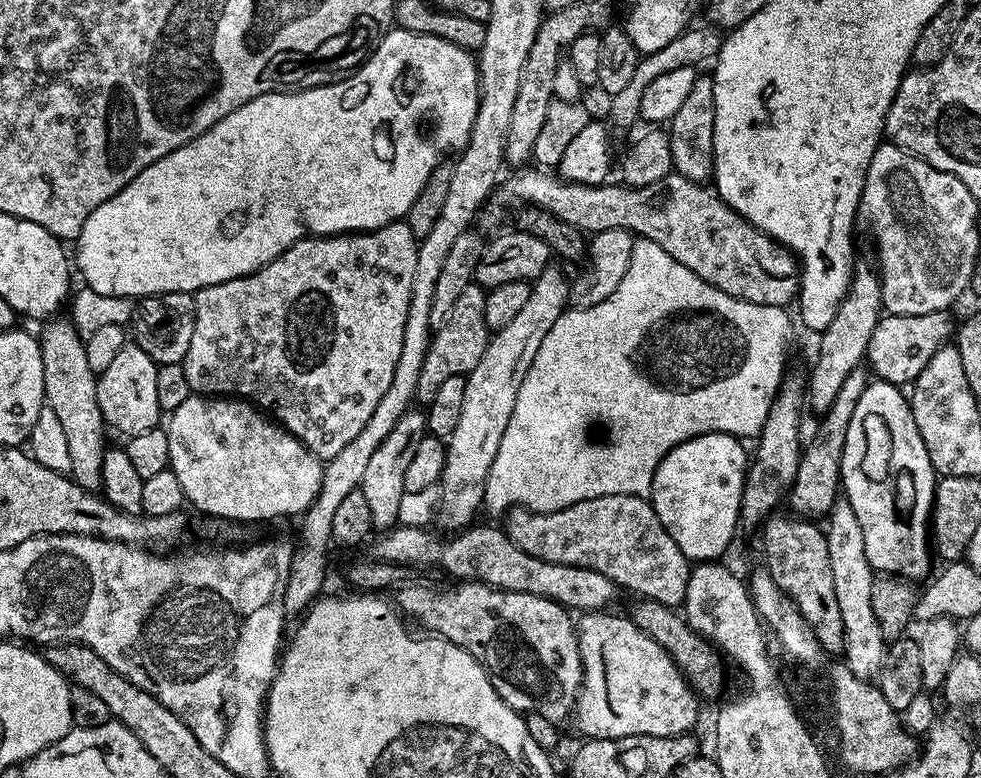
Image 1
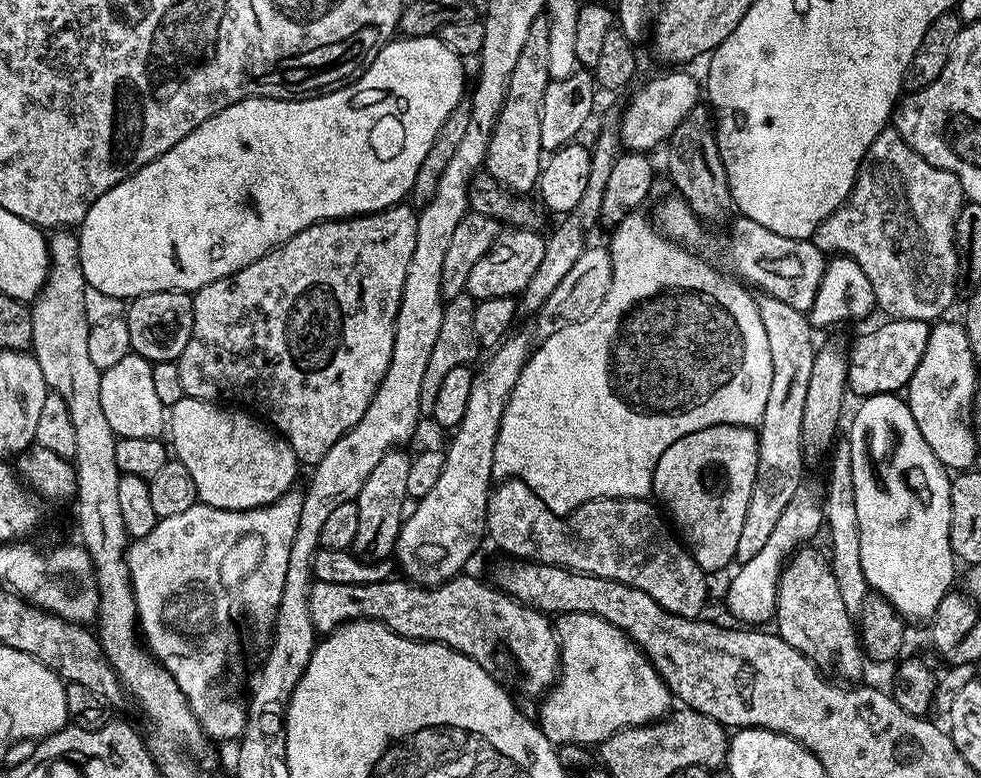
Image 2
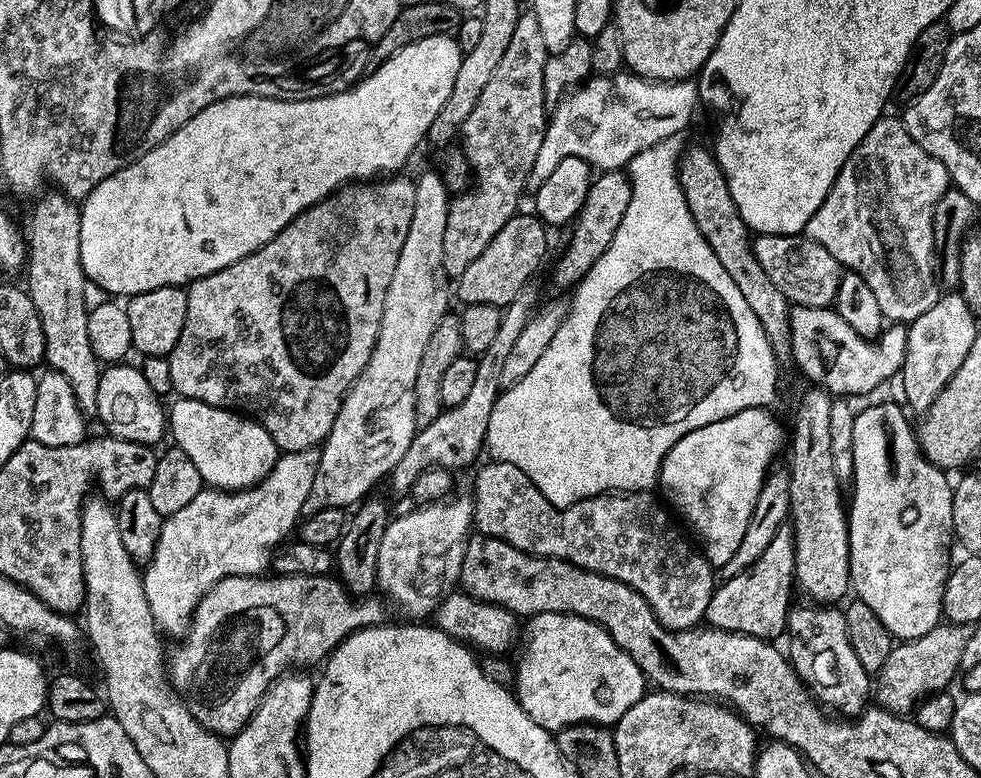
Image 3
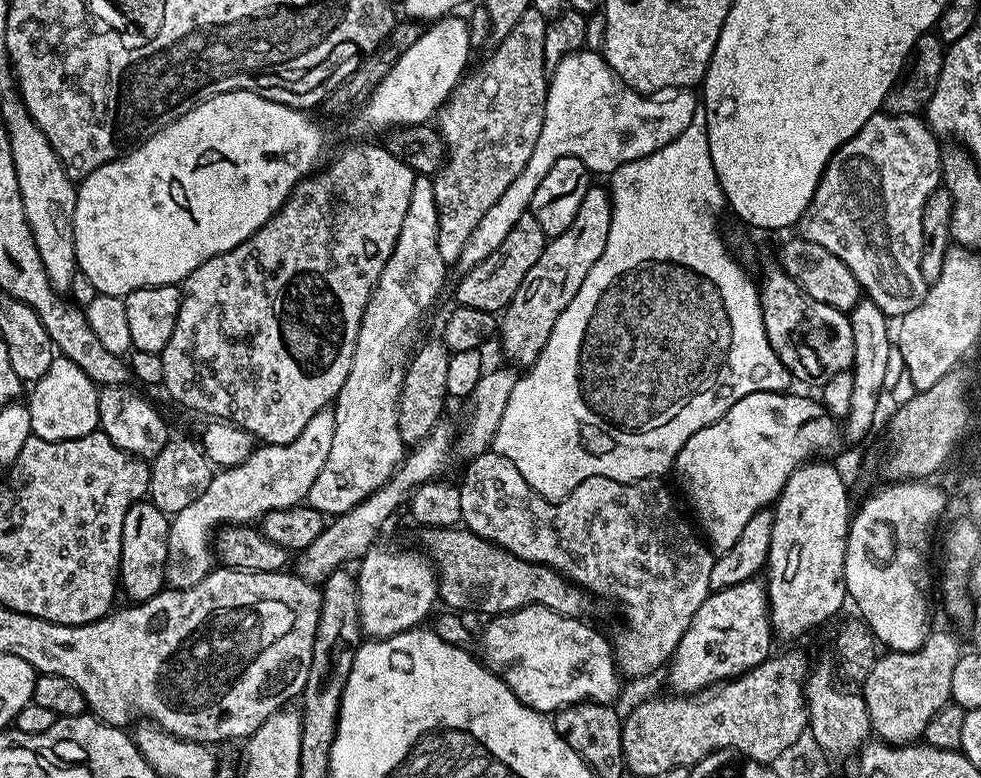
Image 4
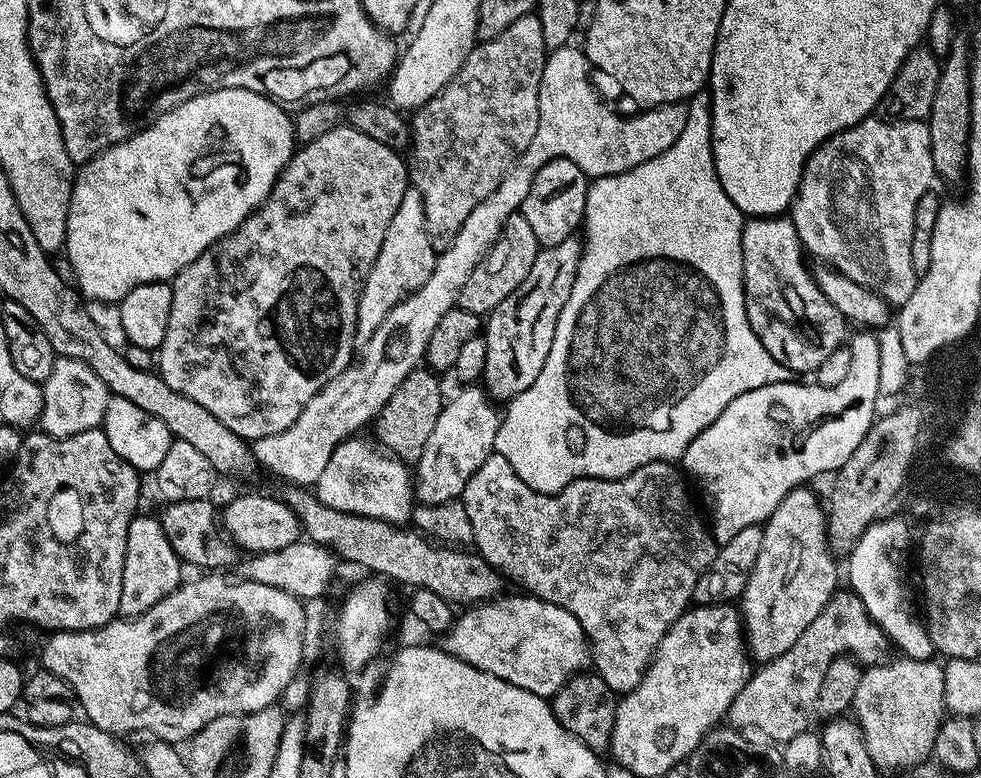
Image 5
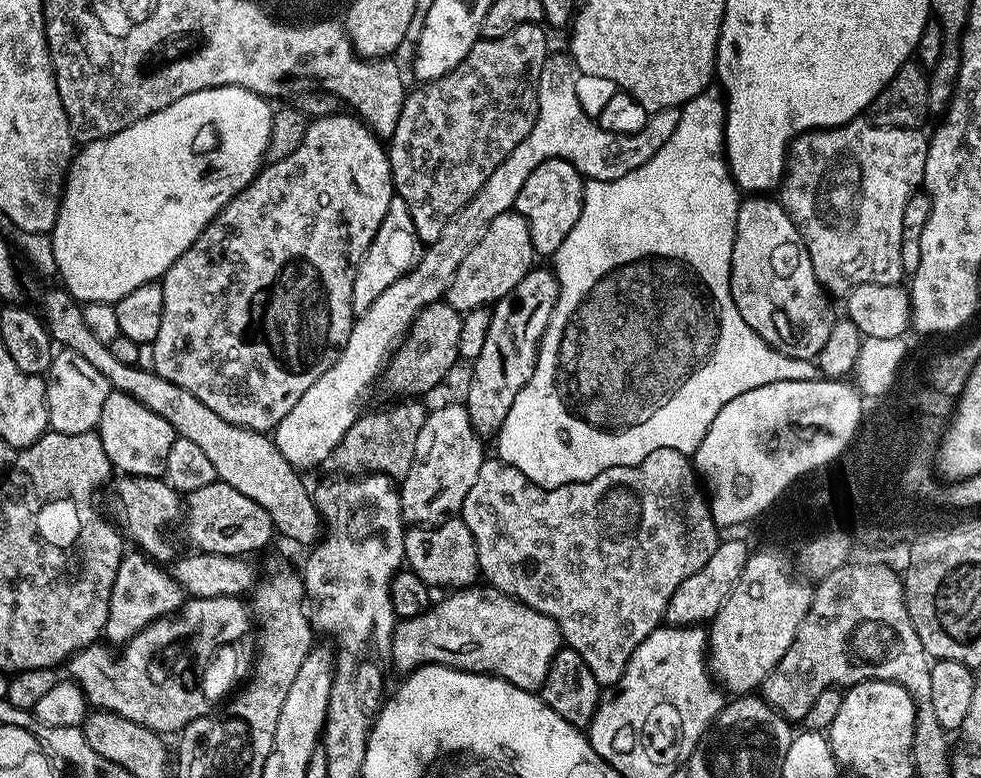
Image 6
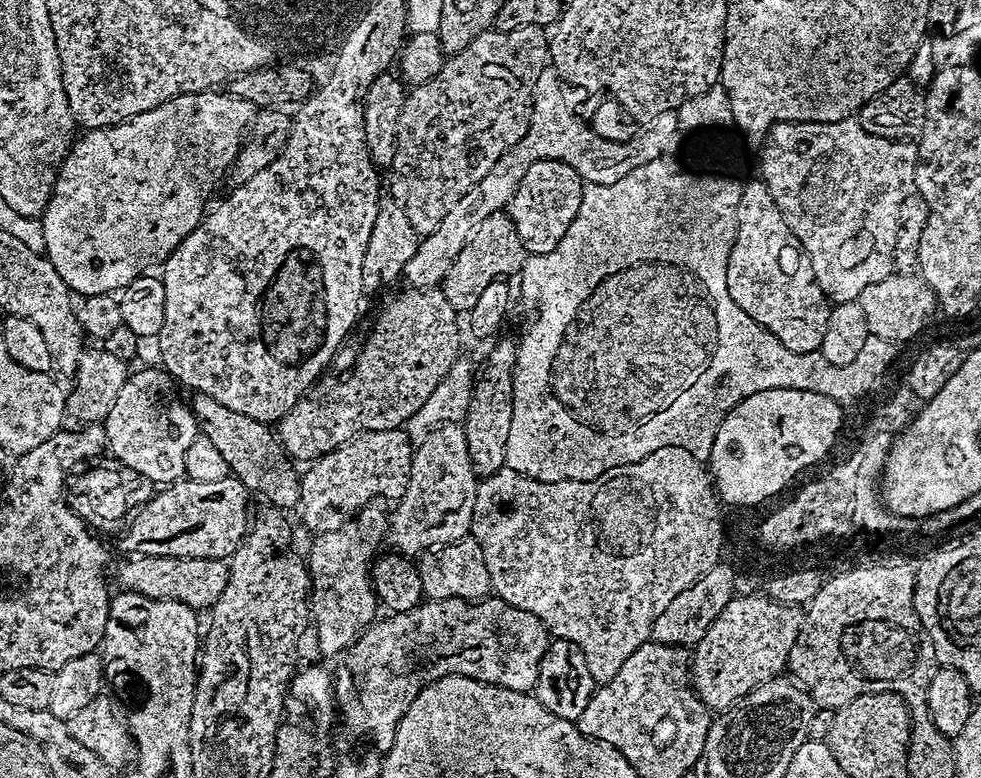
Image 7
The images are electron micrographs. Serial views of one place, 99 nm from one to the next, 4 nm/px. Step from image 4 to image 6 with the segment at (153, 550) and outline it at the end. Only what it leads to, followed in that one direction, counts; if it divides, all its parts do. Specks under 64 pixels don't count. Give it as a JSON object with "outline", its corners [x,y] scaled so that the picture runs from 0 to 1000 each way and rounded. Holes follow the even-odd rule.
{"outline":[[[143,707],[131,708],[122,720],[120,738],[116,743],[116,758],[112,758],[112,789],[108,789],[106,817],[114,830],[125,830],[137,815],[166,792],[173,792],[188,776],[190,762],[170,729],[164,728],[154,715]]]}

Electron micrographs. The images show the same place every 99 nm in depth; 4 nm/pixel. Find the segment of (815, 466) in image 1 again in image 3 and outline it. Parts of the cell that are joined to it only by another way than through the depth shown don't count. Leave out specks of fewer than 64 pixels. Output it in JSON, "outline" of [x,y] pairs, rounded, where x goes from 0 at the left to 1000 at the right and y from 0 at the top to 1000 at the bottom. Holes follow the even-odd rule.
{"outline":[[[800,671],[789,686],[789,697],[781,702],[777,717],[769,722],[756,738],[741,742],[738,752],[726,762],[722,780],[721,801],[740,812],[755,812],[774,823],[790,824],[790,817],[798,819],[803,806],[803,783],[808,775],[809,762],[809,712],[811,693],[807,685],[806,672]]]}

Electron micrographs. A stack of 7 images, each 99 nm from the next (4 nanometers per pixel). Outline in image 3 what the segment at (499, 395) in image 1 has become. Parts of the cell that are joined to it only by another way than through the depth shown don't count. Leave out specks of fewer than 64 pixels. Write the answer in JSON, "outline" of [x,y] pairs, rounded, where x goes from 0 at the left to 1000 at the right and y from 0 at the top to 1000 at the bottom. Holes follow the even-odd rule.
{"outline":[[[480,636],[464,638],[454,640],[443,648],[421,652],[421,658],[416,658],[413,663],[406,665],[405,668],[404,665],[397,667],[393,686],[389,686],[389,698],[385,707],[383,749],[386,760],[388,762],[396,761],[394,770],[401,778],[404,775],[416,790],[413,793],[439,793],[449,780],[454,766],[460,766],[468,752],[471,722],[477,706],[477,690],[483,684],[483,659]]]}

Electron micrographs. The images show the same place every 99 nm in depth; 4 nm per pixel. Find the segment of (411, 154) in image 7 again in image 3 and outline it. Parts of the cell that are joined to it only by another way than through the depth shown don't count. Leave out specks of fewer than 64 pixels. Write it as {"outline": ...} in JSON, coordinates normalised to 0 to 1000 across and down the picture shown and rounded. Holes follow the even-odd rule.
{"outline":[[[541,13],[531,14],[528,23],[528,33],[524,33],[524,49],[520,49],[520,59],[516,59],[516,69],[512,69],[512,80],[508,80],[508,90],[504,90],[499,107],[491,114],[491,121],[488,123],[483,141],[479,141],[479,148],[469,165],[467,180],[473,192],[478,213],[481,215],[481,230],[483,235],[478,240],[477,246],[462,251],[457,263],[455,311],[451,311],[451,342],[458,357],[468,357],[475,347],[475,342],[479,342],[479,337],[483,337],[483,332],[487,332],[487,326],[491,326],[491,321],[495,321],[495,316],[499,316],[499,311],[508,301],[508,296],[512,296],[512,290],[516,290],[516,285],[520,285],[520,280],[527,276],[529,267],[526,266],[530,262],[530,251],[535,251],[536,229],[540,224],[540,213],[544,213],[544,203],[548,203],[548,193],[552,188],[555,170],[559,166],[561,144],[555,131],[555,91],[557,90],[557,80],[560,71],[561,68],[557,64],[557,58],[552,55],[552,42],[548,35],[548,23],[544,23]]]}

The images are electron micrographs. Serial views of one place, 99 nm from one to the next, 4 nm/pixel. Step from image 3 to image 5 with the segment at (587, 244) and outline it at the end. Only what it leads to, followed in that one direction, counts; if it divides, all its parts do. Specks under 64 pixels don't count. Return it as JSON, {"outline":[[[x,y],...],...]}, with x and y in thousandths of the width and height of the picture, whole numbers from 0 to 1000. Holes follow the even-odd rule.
{"outline":[[[587,303],[577,306],[577,311],[569,311],[569,316],[551,319],[544,332],[544,342],[540,342],[540,352],[532,357],[532,368],[497,402],[491,427],[495,440],[491,494],[503,515],[521,517],[528,506],[544,496],[544,486],[552,481],[557,455],[561,455],[561,445],[565,445],[569,404],[573,404],[573,393],[577,393],[581,373],[585,373],[585,357],[589,352],[593,325],[595,315]]]}

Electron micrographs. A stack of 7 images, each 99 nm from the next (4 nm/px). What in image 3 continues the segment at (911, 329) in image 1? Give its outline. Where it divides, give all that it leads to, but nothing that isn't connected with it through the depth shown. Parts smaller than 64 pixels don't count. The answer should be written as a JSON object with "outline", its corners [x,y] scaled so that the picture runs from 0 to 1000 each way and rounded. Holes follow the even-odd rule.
{"outline":[[[811,393],[804,400],[805,440],[810,472],[815,472],[818,482],[829,495],[838,496],[840,503],[852,512],[881,509],[892,501],[896,494],[912,485],[922,470],[926,424],[913,419],[909,437],[898,436],[892,447],[884,432],[877,432],[848,396],[827,396]]]}

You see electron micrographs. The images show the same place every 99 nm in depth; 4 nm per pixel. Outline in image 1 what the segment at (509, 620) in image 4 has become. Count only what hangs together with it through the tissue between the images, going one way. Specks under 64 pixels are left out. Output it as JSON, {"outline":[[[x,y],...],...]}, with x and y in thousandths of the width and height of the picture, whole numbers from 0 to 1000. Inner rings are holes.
{"outline":[[[624,784],[596,787],[587,802],[587,819],[595,862],[585,911],[585,927],[592,947],[629,951],[639,946],[696,946],[706,940],[714,920],[715,901],[702,882],[701,873],[691,861],[687,846],[683,846],[663,815],[650,810],[639,790],[627,792]]]}

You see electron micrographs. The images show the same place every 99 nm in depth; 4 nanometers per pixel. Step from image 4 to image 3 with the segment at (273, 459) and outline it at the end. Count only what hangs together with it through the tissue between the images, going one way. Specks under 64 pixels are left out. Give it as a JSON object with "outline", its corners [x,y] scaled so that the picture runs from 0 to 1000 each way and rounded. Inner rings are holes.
{"outline":[[[321,576],[291,581],[281,590],[279,604],[275,604],[273,613],[260,627],[226,632],[223,627],[209,626],[195,645],[186,650],[181,661],[168,667],[163,677],[161,702],[145,735],[149,774],[153,774],[159,806],[164,814],[171,816],[172,812],[175,817],[187,819],[202,774],[223,746],[231,740],[268,740],[274,734],[281,706],[299,688],[311,657],[316,630],[320,625],[320,609],[324,609],[325,593],[326,584]]]}

